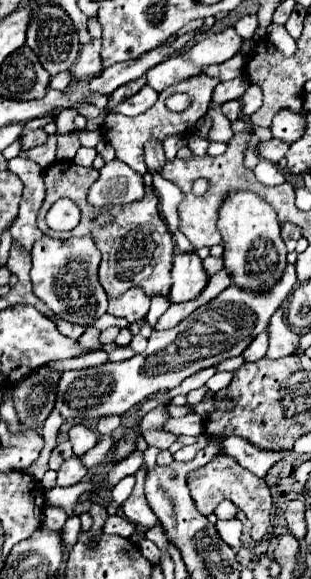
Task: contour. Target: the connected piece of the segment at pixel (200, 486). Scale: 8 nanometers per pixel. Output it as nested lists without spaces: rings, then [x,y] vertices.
[[[219,455],[213,461],[209,461],[205,467],[193,469],[187,475],[187,485],[191,489],[191,497],[195,501],[195,507],[203,515],[211,515],[215,511],[217,503],[227,499],[237,509],[241,509],[247,515],[247,519],[253,523],[253,529],[251,529],[253,541],[261,541],[265,537],[267,527],[269,527],[269,517],[271,517],[271,505],[273,505],[269,487],[267,487],[267,483],[263,479],[259,479],[253,473],[249,473],[247,469],[243,469],[233,457]]]

